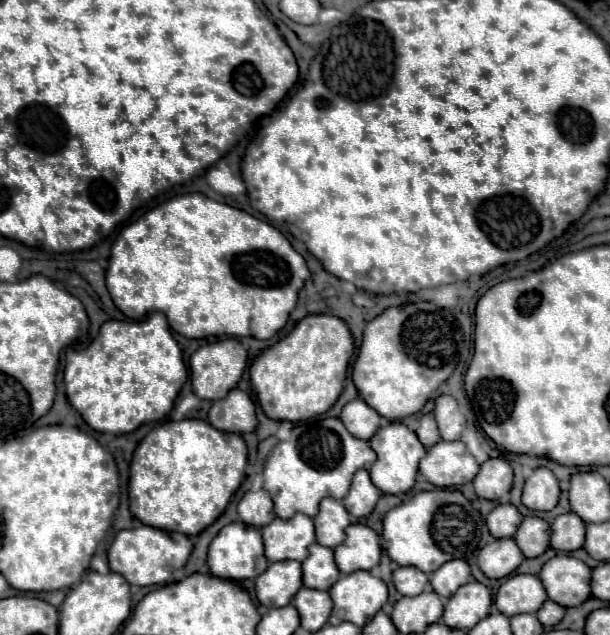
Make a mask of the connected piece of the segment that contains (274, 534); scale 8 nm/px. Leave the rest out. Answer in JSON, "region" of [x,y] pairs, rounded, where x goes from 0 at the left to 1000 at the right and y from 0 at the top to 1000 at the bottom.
{"region":[[[482,811],[479,817],[449,817],[426,833],[433,846],[433,874],[439,883],[485,880],[498,883],[505,877],[505,858],[518,849],[511,817],[505,811]]]}

